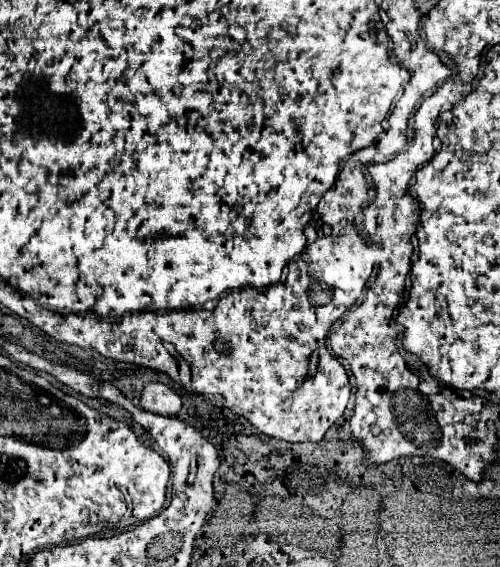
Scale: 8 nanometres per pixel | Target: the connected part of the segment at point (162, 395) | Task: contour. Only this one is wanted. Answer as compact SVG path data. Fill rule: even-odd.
M148 383L142 395L144 395L144 409L156 415L176 415L182 407L180 397L164 383Z

